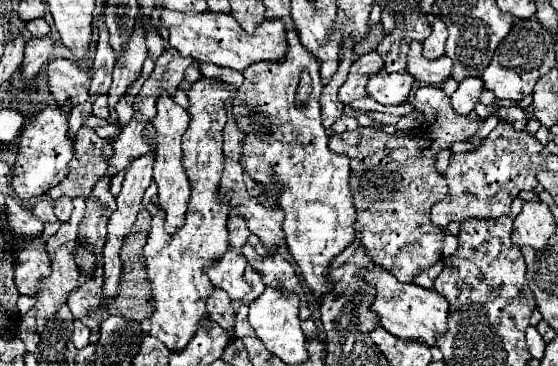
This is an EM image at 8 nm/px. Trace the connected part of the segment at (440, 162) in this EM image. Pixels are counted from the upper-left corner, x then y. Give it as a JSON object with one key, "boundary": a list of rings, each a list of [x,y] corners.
{"boundary":[[[441,149],[441,151],[435,155],[435,167],[437,167],[439,175],[445,175],[445,173],[447,173],[449,159],[451,159],[451,151],[449,151],[449,149]]]}

